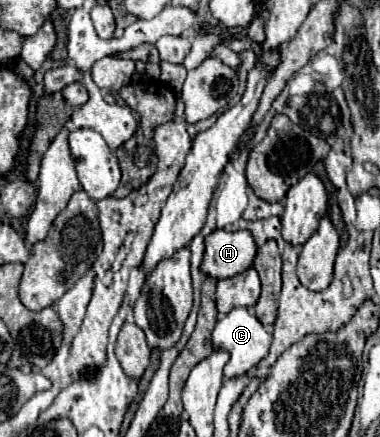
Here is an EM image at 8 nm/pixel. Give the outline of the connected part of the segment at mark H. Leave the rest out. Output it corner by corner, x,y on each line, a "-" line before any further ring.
214,230
206,236
206,250
200,270
212,278
232,278
252,266
256,244
248,230

